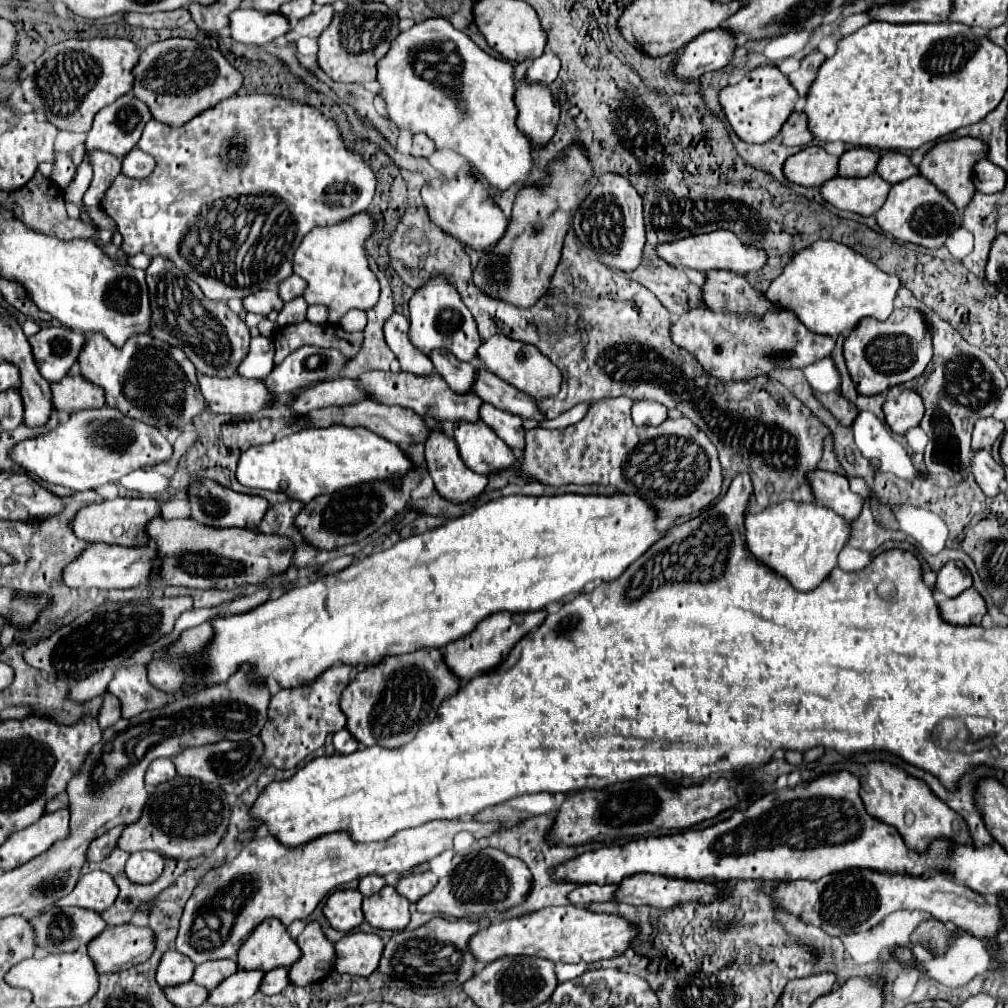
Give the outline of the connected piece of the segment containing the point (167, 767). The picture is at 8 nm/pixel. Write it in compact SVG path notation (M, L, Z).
M156 759L150 763L150 767L146 771L146 783L152 787L166 783L172 777L176 777L176 767L174 767L172 759Z

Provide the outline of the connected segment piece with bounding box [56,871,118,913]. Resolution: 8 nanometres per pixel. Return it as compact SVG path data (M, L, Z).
M92 871L88 875L82 875L74 891L64 899L60 899L56 905L74 905L102 913L116 901L116 895L118 895L118 887L114 879L108 873Z

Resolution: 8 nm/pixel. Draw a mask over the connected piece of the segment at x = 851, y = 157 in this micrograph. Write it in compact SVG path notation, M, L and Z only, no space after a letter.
M854 147L848 149L838 161L838 175L840 177L868 177L874 173L880 155L872 149Z

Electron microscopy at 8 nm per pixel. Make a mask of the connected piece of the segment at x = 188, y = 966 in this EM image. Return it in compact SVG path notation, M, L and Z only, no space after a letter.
M170 949L162 955L160 965L156 969L156 983L160 987L170 987L170 985L180 985L192 979L194 973L194 963L180 955L178 951Z

